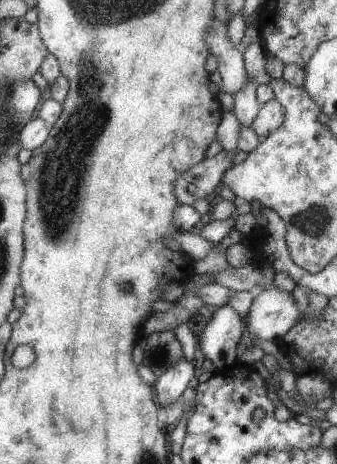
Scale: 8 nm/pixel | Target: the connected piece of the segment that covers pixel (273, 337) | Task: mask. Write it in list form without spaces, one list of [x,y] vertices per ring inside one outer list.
[[[270,286],[269,289],[255,292],[244,329],[252,339],[278,341],[278,339],[297,323],[302,313],[295,307],[291,292]]]

